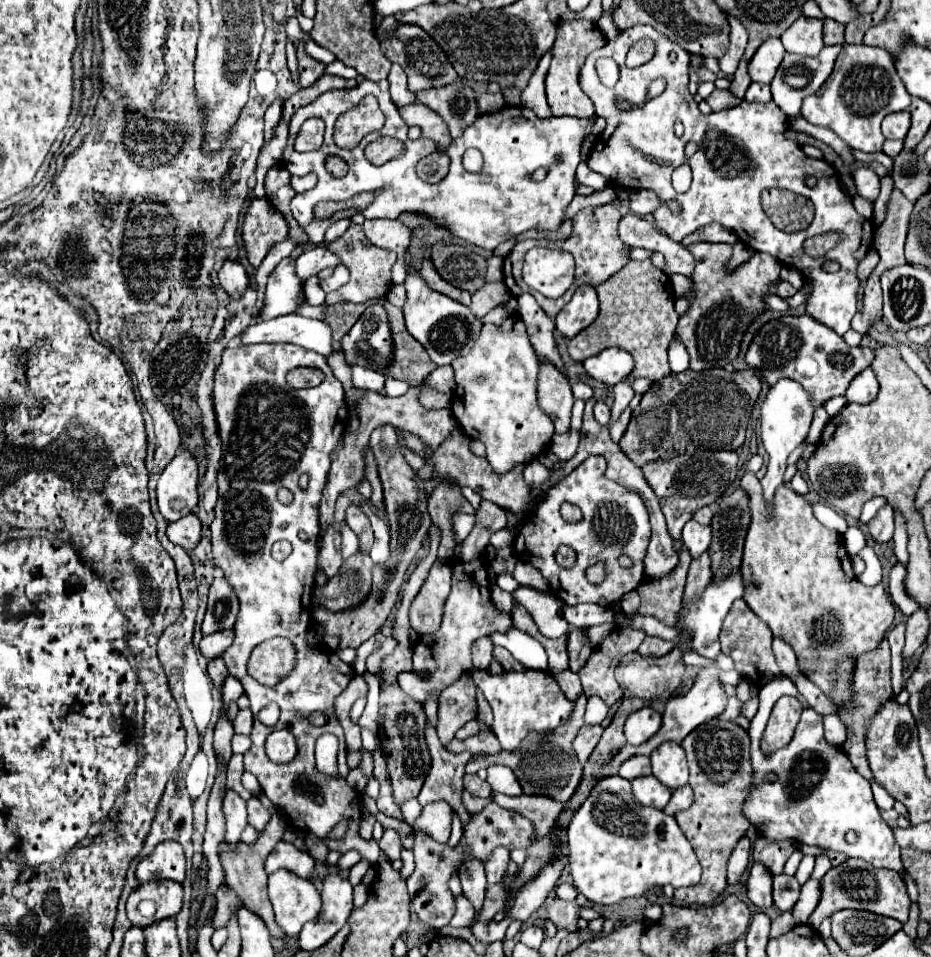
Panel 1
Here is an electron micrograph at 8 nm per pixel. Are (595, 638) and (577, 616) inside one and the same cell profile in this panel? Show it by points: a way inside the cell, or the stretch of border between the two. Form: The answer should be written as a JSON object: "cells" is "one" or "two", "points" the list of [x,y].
{"cells":"two","points":[[586,628],[594,627],[597,625],[604,625],[605,623],[615,625]]}

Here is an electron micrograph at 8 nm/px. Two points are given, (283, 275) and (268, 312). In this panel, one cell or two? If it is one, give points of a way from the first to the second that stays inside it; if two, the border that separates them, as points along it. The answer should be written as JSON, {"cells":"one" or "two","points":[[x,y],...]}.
{"cells":"one","points":[[271,309]]}

